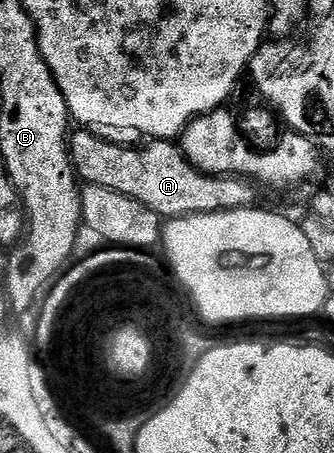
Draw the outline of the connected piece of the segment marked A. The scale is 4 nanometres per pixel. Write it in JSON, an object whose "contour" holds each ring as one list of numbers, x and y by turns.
{"contour":[[73,131,68,138,68,157,77,177,85,185,104,187,136,199,161,218,229,212,251,208,257,203,257,189,252,181,243,176,211,176,199,172,173,141,154,140,145,143,145,148,123,148,120,144,99,140,95,131,76,131,80,132]]}

